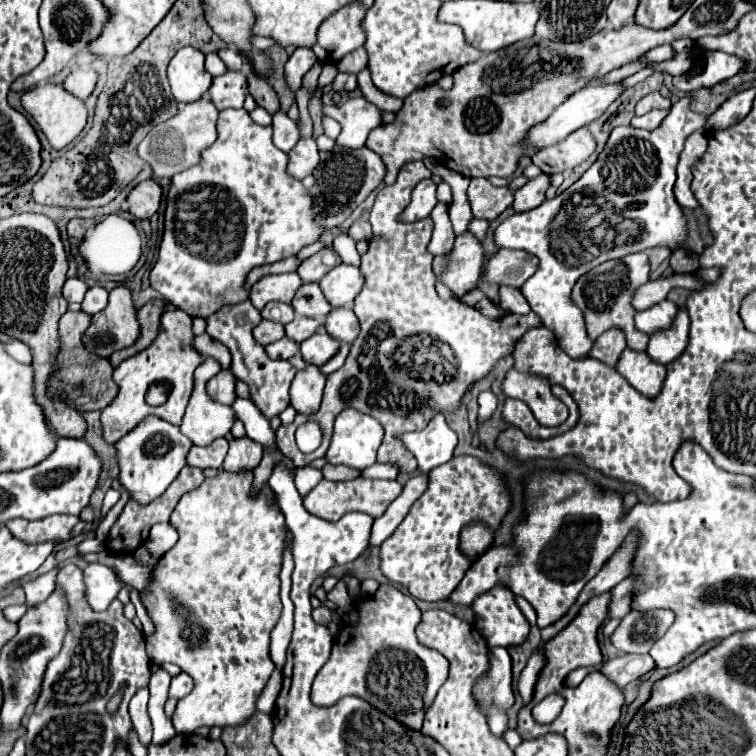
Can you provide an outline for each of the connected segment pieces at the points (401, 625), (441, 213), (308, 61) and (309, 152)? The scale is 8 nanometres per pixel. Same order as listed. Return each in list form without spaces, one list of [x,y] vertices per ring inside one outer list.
[[[380,585],[380,589],[370,599],[360,599],[356,603],[358,623],[346,623],[340,627],[336,635],[336,645],[332,647],[332,655],[328,663],[318,671],[314,685],[312,685],[312,701],[318,705],[332,705],[346,695],[356,695],[370,705],[374,705],[380,713],[396,719],[410,731],[420,731],[424,723],[426,709],[434,703],[438,689],[448,677],[448,659],[430,649],[420,645],[416,639],[416,625],[420,623],[420,611],[414,599],[392,585]]]
[[[438,203],[432,211],[432,219],[436,221],[434,225],[434,233],[432,233],[432,239],[430,239],[430,245],[428,245],[428,253],[430,255],[442,255],[442,253],[448,253],[452,249],[452,243],[454,243],[454,231],[452,231],[452,225],[450,225],[450,219],[448,219],[448,209]]]
[[[296,49],[290,59],[284,65],[284,79],[288,83],[288,87],[292,89],[292,93],[296,93],[302,87],[302,77],[306,75],[306,71],[316,63],[316,55],[312,53],[312,49]]]
[[[300,139],[296,143],[296,147],[288,153],[288,157],[290,157],[288,159],[288,173],[294,179],[304,179],[306,175],[310,175],[320,161],[314,139]]]

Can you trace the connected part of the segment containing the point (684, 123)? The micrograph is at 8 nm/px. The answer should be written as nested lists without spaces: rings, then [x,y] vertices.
[[[680,99],[672,103],[666,119],[660,127],[646,131],[634,127],[616,127],[610,133],[610,139],[604,151],[598,155],[596,163],[566,191],[558,193],[554,199],[546,199],[532,211],[514,213],[504,219],[494,231],[494,245],[498,249],[522,249],[538,257],[536,273],[520,287],[522,295],[530,303],[532,311],[540,317],[542,325],[548,327],[558,341],[558,347],[572,359],[586,359],[590,349],[594,347],[594,339],[590,339],[582,309],[572,301],[570,293],[580,275],[590,271],[592,267],[608,261],[622,259],[630,253],[644,251],[648,247],[670,247],[676,249],[686,241],[686,217],[682,215],[680,205],[674,199],[672,185],[676,181],[676,163],[680,151],[684,149],[684,141],[688,135],[700,127],[704,127],[706,117],[700,113],[692,113],[688,109],[688,99]]]

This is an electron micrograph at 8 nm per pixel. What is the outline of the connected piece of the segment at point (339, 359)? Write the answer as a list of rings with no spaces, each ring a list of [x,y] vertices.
[[[342,342],[338,353],[320,368],[322,373],[327,376],[342,367],[350,352],[350,348],[351,344],[345,344],[344,342]]]

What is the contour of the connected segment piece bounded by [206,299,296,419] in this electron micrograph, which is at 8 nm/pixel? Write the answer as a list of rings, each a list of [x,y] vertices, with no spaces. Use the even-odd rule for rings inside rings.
[[[246,299],[242,303],[224,305],[216,313],[208,315],[206,317],[206,333],[212,339],[222,341],[230,349],[230,353],[232,353],[232,367],[230,367],[232,373],[250,387],[250,399],[262,411],[262,415],[266,419],[272,419],[272,417],[280,415],[290,405],[288,389],[290,389],[290,383],[296,375],[296,369],[288,361],[272,361],[266,355],[264,347],[254,341],[252,329],[260,321],[262,321],[260,311],[256,307],[252,307],[250,299]]]

